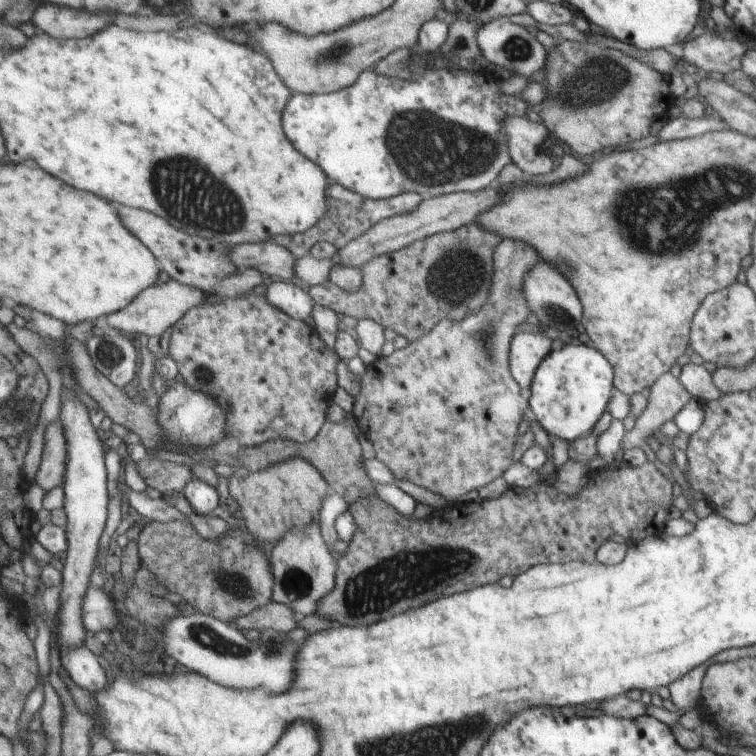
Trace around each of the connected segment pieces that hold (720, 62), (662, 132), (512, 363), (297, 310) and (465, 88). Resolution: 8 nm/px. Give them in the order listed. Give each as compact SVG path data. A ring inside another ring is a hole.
M705 32L682 43L680 62L683 66L697 66L709 74L727 74L729 70L739 68L740 58L746 51L746 44L741 38L719 38L717 34Z
M704 114L695 119L680 116L678 119L663 122L660 130L651 135L656 138L656 143L671 142L682 138L694 137L709 131L719 131L727 128L724 120L715 114Z
M520 332L509 340L508 367L521 388L531 386L536 368L549 355L554 345L540 332Z
M271 279L266 286L266 297L285 316L291 320L307 320L313 310L314 299L310 290L297 288L295 284Z
M450 65L440 69L427 68L425 72L423 70L422 74L423 76L417 75L410 69L403 78L387 78L387 76L381 76L381 74L373 72L372 69L368 69L359 76L357 84L351 84L351 88L339 90L339 92L312 95L294 93L289 98L289 104L285 104L283 116L281 116L281 128L285 128L285 136L289 136L289 142L293 144L293 148L297 148L297 152L301 152L305 158L309 158L310 161L313 160L313 164L317 164L327 174L331 183L337 183L363 198L384 199L408 192L433 198L442 194L475 192L487 187L489 182L499 173L499 168L503 168L507 162L512 163L507 145L507 134L505 134L501 122L507 116L527 118L526 111L536 111L537 105L530 105L523 101L519 93L514 95L502 94L499 91L502 76L495 76L489 69L471 71L457 65Z

